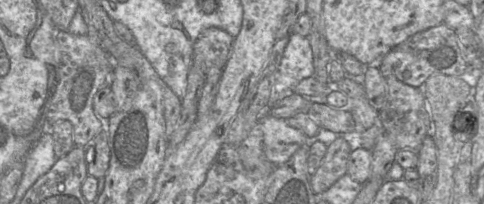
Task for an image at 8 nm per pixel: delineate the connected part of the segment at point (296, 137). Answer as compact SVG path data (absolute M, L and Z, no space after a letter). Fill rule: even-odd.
M269 111L260 120L263 150L267 160L278 166L288 161L301 146L310 147L310 139L307 142L302 131L289 126L285 119L273 117Z

